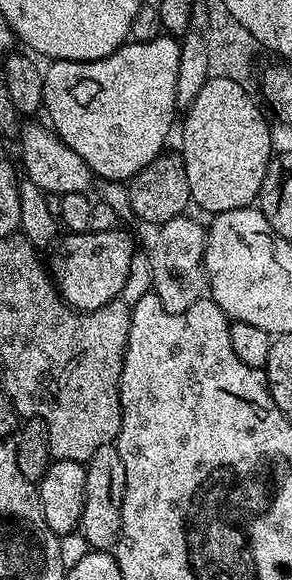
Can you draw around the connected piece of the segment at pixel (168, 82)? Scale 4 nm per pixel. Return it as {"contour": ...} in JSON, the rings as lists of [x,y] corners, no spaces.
{"contour":[[[169,34],[148,42],[135,40],[99,60],[55,60],[42,73],[42,108],[50,115],[53,131],[88,162],[95,177],[103,181],[133,180],[148,162],[163,155],[176,114],[176,80],[180,74],[181,43]]]}

